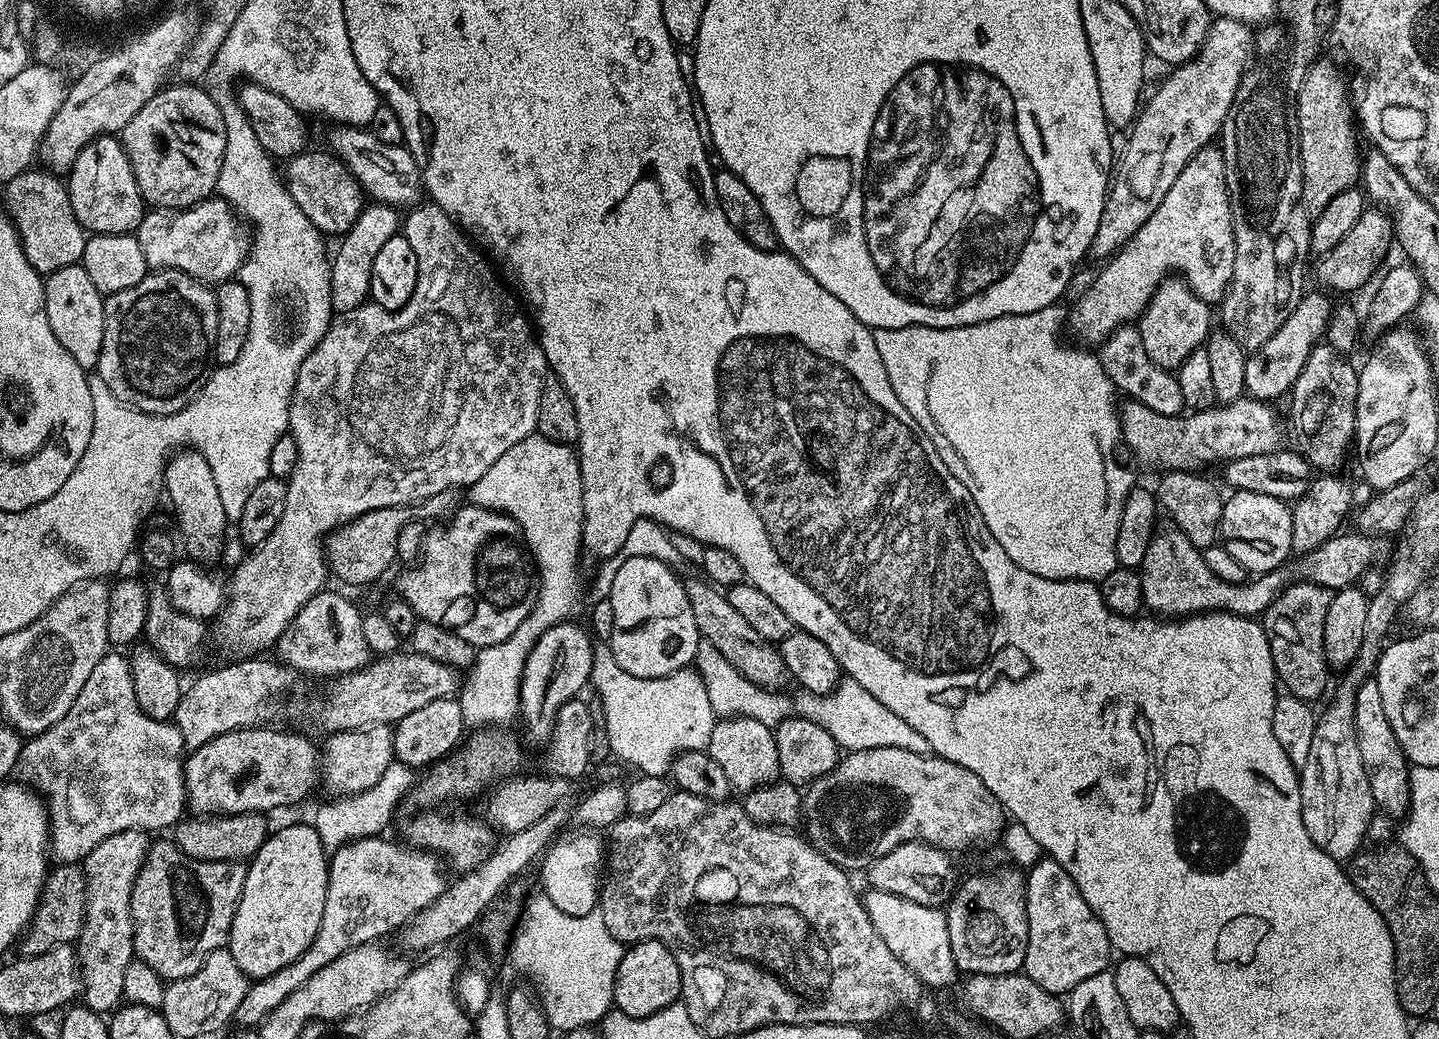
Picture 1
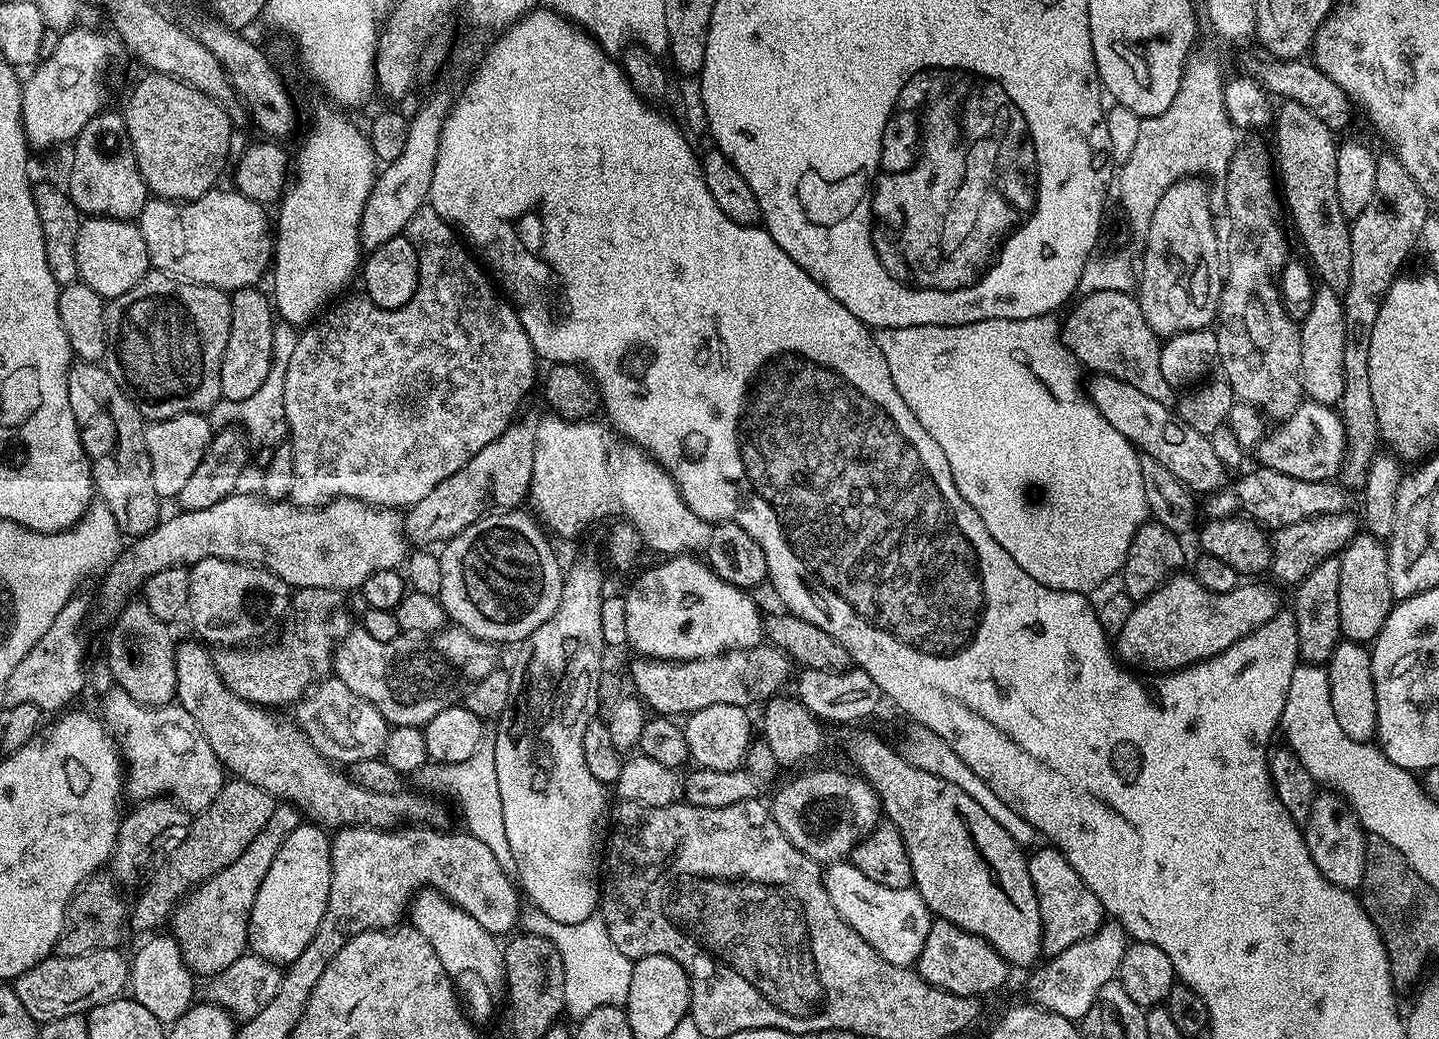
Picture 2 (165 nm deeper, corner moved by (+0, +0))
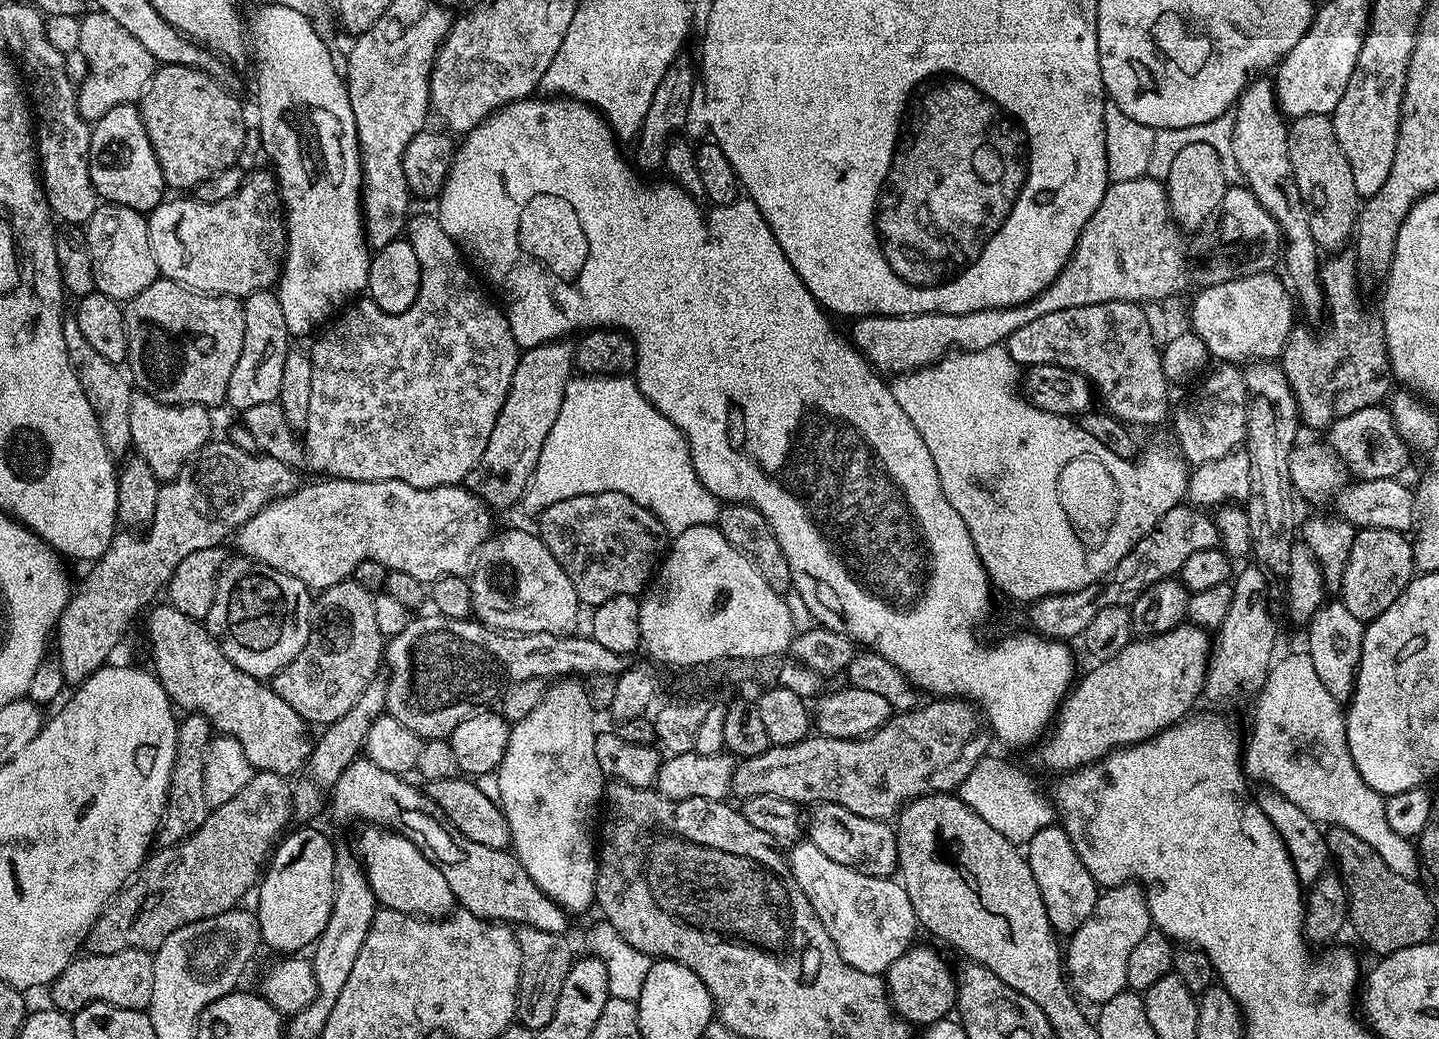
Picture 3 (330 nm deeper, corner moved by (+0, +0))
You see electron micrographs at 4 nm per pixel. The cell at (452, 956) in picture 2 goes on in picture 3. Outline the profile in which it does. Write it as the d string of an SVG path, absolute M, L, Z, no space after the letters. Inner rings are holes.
M379 826L365 829L355 851L368 885L376 895L377 905L425 918L447 917L457 907L456 895L450 890L450 882L446 882L446 874L442 874L442 870L438 870L438 866L414 846L414 842Z

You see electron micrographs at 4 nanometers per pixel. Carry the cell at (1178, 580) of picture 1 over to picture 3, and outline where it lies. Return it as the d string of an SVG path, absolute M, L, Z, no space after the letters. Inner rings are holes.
M1185 622L1174 630L1166 630L1166 634L1134 638L1126 650L1122 650L1122 654L1099 661L1092 666L1096 668L1090 669L1084 677L1081 675L1075 681L1074 687L1060 703L1050 735L1039 745L1041 762L1055 774L1067 774L1093 764L1117 748L1141 744L1162 730L1171 728L1173 724L1179 724L1197 707L1196 699L1201 699L1204 679L1208 673L1208 657L1213 647L1213 641L1205 629Z

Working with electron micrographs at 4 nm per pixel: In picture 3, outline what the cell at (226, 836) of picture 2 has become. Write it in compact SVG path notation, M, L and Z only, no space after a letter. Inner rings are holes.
M253 771L250 782L246 782L246 786L242 786L242 790L238 790L230 802L222 802L222 806L211 809L206 822L191 829L181 844L164 848L161 852L153 851L149 855L134 879L117 892L94 922L86 941L87 951L93 956L114 954L118 950L131 948L152 952L160 948L162 942L174 934L174 930L237 907L240 899L251 888L253 891L257 887L262 869L267 865L282 833L289 827L288 820L292 819L292 784L273 772Z

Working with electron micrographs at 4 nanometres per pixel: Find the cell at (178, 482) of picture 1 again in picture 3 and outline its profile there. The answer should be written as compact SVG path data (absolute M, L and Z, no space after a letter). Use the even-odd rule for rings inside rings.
M143 394L133 395L132 401L130 402L130 438L132 439L132 448L134 449L135 455L146 458L146 464L150 466L150 470L154 470L157 480L167 482L174 479L182 470L182 466L187 464L205 444L213 439L212 415L213 413L209 411L209 409L204 408L200 404L163 404L162 402L158 402L154 398L150 398Z

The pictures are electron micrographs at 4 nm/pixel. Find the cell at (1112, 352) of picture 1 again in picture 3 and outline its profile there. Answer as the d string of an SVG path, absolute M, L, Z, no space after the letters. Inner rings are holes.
M1115 300L1102 302L1094 306L1074 306L1070 310L1057 310L1055 314L1046 314L1042 318L1034 318L1034 322L1022 326L1022 330L1014 330L1006 342L1012 360L1021 366L1033 364L1057 364L1070 370L1082 373L1093 389L1104 399L1103 407L1125 426L1132 424L1160 424L1169 419L1168 389L1170 383L1163 372L1161 349L1150 332L1141 305L1131 300Z

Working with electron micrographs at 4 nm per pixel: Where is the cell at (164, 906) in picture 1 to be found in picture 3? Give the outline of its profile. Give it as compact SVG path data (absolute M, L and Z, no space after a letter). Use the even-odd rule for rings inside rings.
M387 679L372 680L370 686L366 686L366 690L362 690L358 702L354 702L354 706L350 706L350 710L346 710L346 714L342 714L342 718L338 718L333 724L327 725L321 731L324 733L321 734L320 740L318 736L318 739L313 743L312 755L307 763L307 767L312 768L313 781L297 779L292 784L292 814L297 821L299 819L300 822L315 821L312 819L320 812L320 792L316 789L316 784L321 784L325 790L331 789L338 782L338 778L347 764L361 755L364 739L368 737L370 726L374 726L376 719L385 715L388 707L386 702L387 689Z

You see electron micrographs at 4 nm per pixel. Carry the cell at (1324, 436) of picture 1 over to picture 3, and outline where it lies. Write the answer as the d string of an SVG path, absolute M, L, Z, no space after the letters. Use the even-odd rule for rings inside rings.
M1256 78L1244 87L1244 92L1234 105L1234 119L1230 129L1230 143L1234 150L1234 162L1238 162L1243 183L1262 202L1262 206L1274 218L1282 237L1282 268L1288 271L1287 283L1298 301L1298 308L1310 319L1325 315L1325 298L1321 284L1322 260L1316 257L1318 249L1314 234L1310 234L1308 208L1298 190L1294 178L1294 166L1290 166L1288 145L1289 121L1280 111L1276 90L1271 79Z

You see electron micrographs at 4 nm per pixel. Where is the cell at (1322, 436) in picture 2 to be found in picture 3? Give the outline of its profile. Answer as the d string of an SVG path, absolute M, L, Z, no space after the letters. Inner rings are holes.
M1384 406L1360 409L1349 416L1338 418L1327 429L1327 447L1331 448L1345 464L1353 477L1362 480L1396 478L1408 464L1410 449L1398 434L1391 411Z

